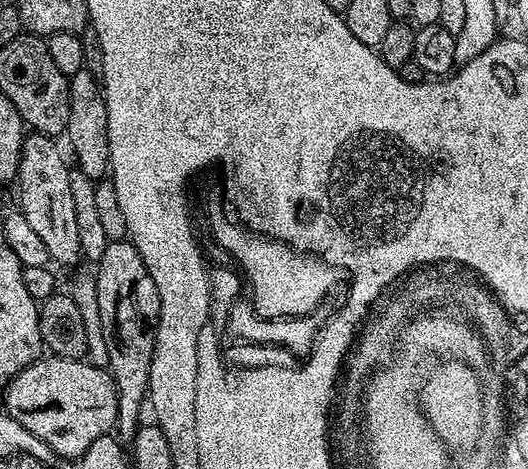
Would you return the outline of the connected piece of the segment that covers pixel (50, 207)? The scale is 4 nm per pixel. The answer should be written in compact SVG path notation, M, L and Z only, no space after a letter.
M37 133L27 134L25 136L25 138L23 138L23 141L22 141L22 156L20 157L20 165L18 166L18 177L17 177L17 180L16 180L16 188L18 187L18 203L19 203L19 204L17 203L17 206L20 208L22 215L24 217L28 217L28 221L30 222L30 224L32 224L32 229L35 230L35 232L37 234L39 234L39 238L42 238L44 245L47 246L47 248L48 248L48 253L50 255L51 260L55 264L58 263L60 265L70 267L70 266L76 264L78 261L81 262L82 253L81 253L80 241L78 241L78 228L76 226L76 201L72 201L72 185L70 184L70 173L71 173L72 167L71 167L71 164L68 162L68 159L67 159L68 164L66 164L66 159L65 159L64 156L62 156L61 149L58 148L58 142L59 142L59 140L57 138L54 138L54 137L51 137L51 136L48 136L48 135L39 135Z

